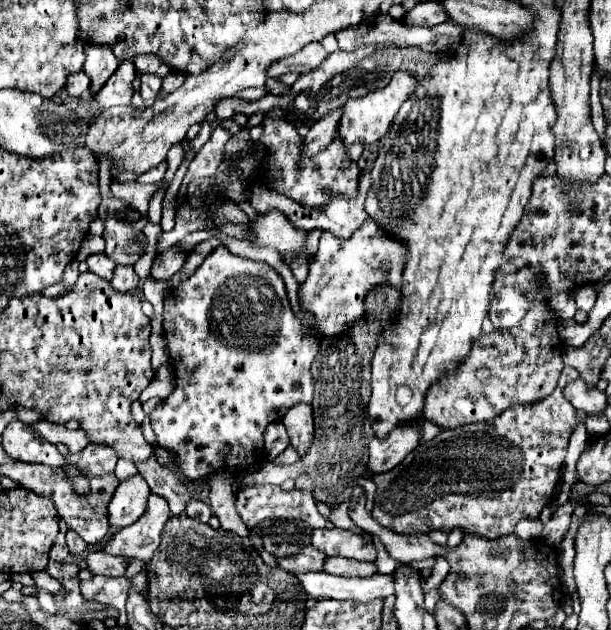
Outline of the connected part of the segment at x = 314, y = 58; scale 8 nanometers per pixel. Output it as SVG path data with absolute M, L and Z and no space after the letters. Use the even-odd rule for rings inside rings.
M312 42L312 44L308 44L304 50L300 50L298 54L290 56L290 58L286 60L286 64L288 64L290 72L300 72L300 74L304 74L304 72L310 72L312 68L318 68L318 66L324 62L326 56L328 56L328 54L326 54L326 50L322 48L322 44L320 44L320 42Z

